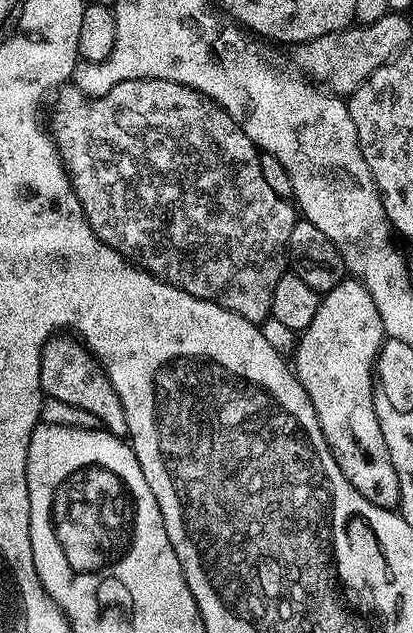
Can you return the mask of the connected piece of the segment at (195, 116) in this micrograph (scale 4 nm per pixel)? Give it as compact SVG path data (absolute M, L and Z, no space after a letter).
M133 79L132 81L124 81L120 85L116 85L116 89L112 89L108 93L104 93L100 97L91 99L83 95L79 87L73 85L63 85L53 92L52 100L54 104L50 107L50 127L48 123L48 134L54 141L57 148L58 156L62 159L62 168L70 177L70 188L76 193L76 197L80 201L80 205L84 209L84 217L88 221L88 225L92 225L92 229L96 233L96 237L100 237L100 241L111 248L116 253L120 253L124 258L130 260L136 267L154 275L157 279L163 279L165 283L171 283L176 289L184 289L184 293L188 293L192 297L200 297L204 301L212 301L216 305L220 305L224 309L228 309L232 313L236 313L240 317L244 317L244 321L261 325L266 319L271 318L270 310L272 309L272 293L276 293L276 281L280 281L280 277L287 274L288 271L288 237L292 237L292 229L296 222L296 207L290 199L281 199L276 197L276 193L272 193L272 188L264 182L264 173L260 173L260 152L254 146L249 137L244 133L244 129L240 129L240 125L236 125L236 121L232 121L232 117L228 117L228 113L218 103L214 103L204 93L200 93L194 87L185 87L176 81L168 81L167 79Z

